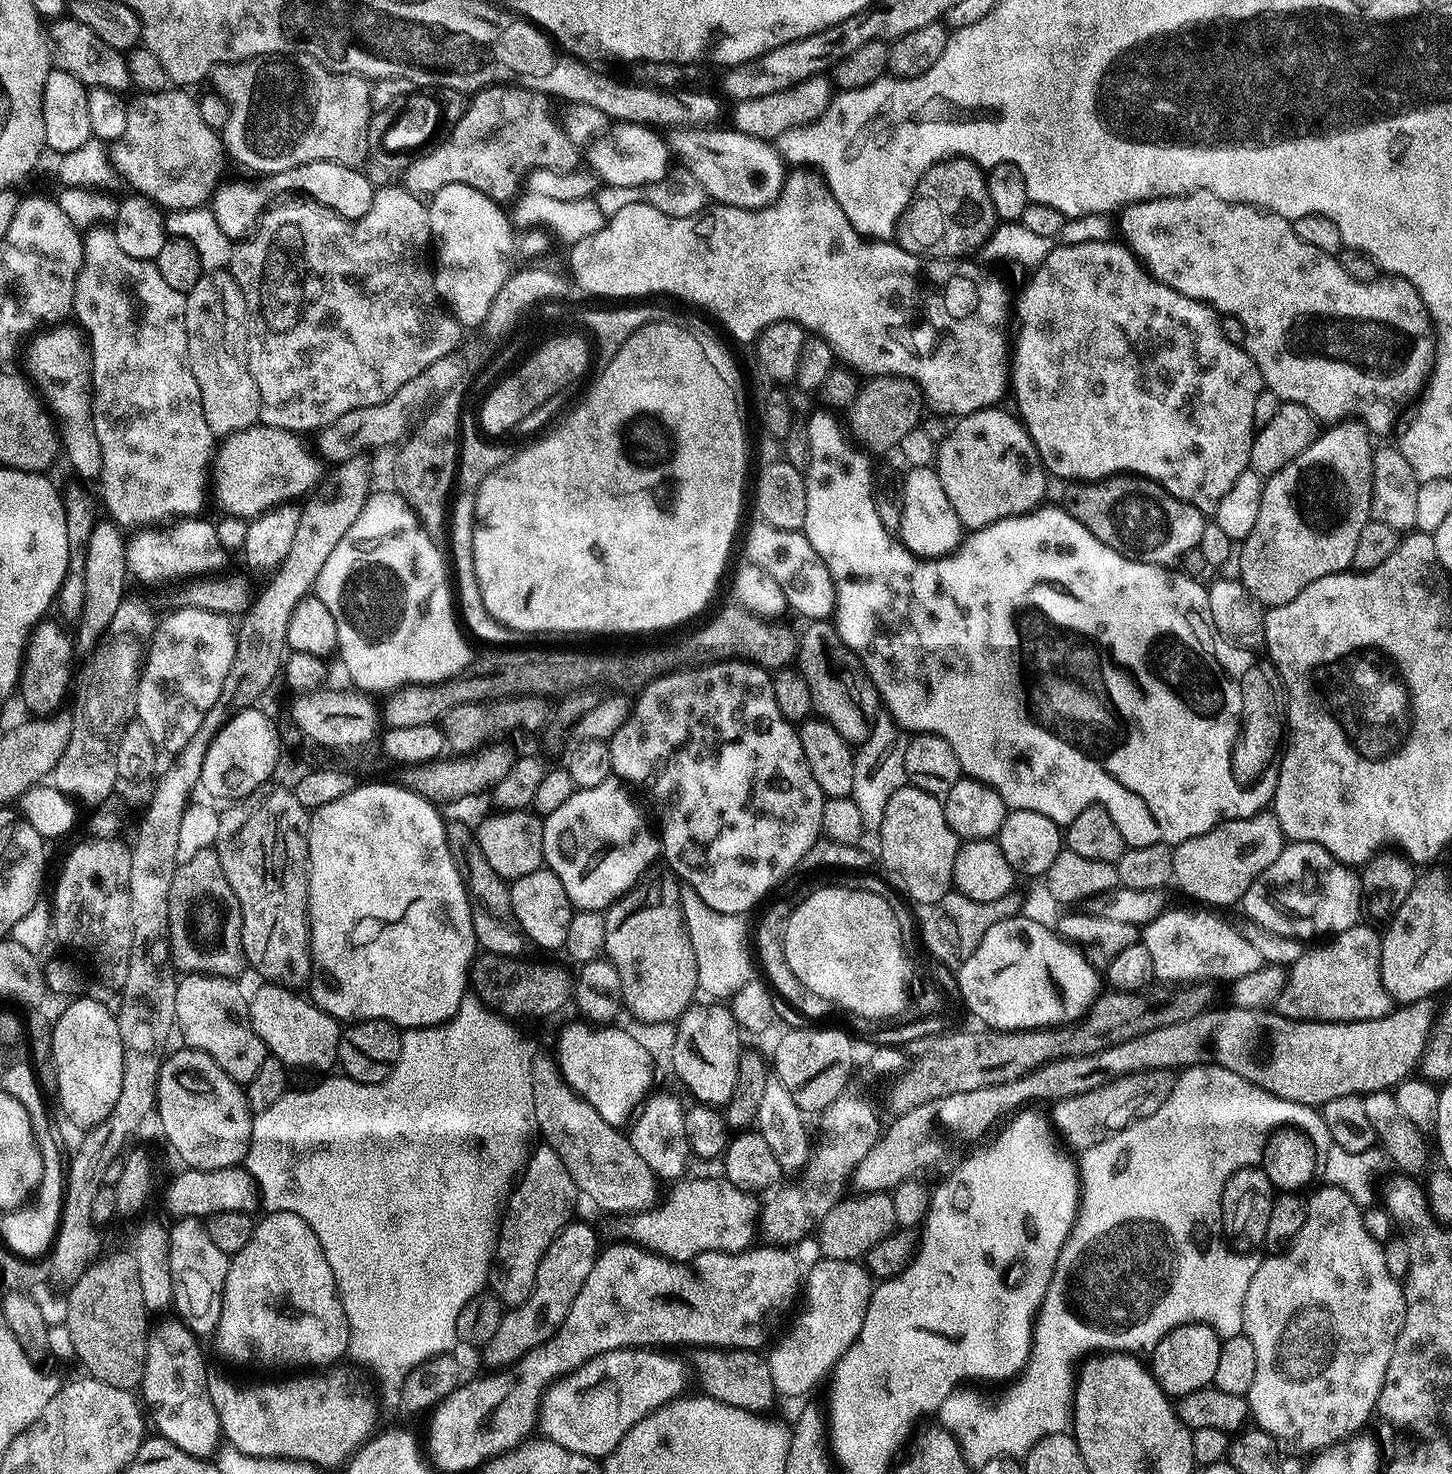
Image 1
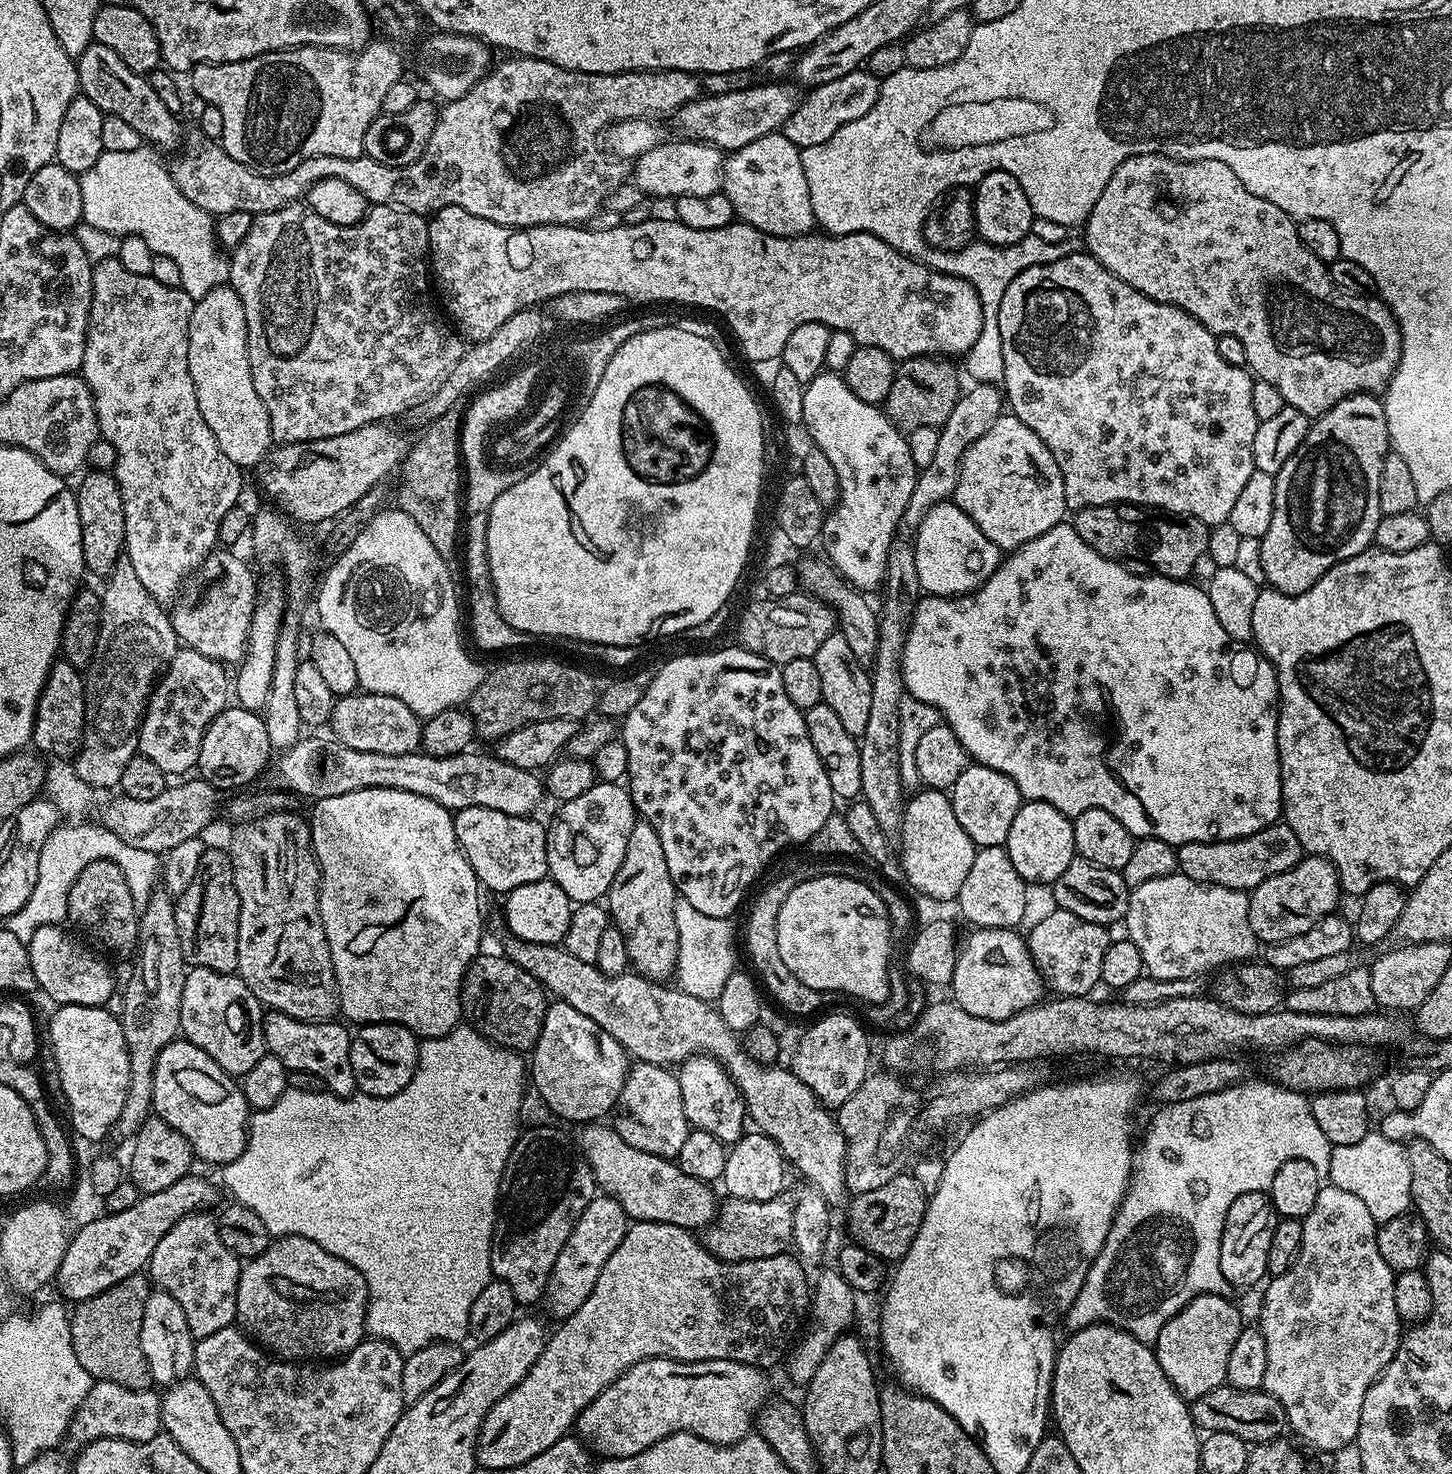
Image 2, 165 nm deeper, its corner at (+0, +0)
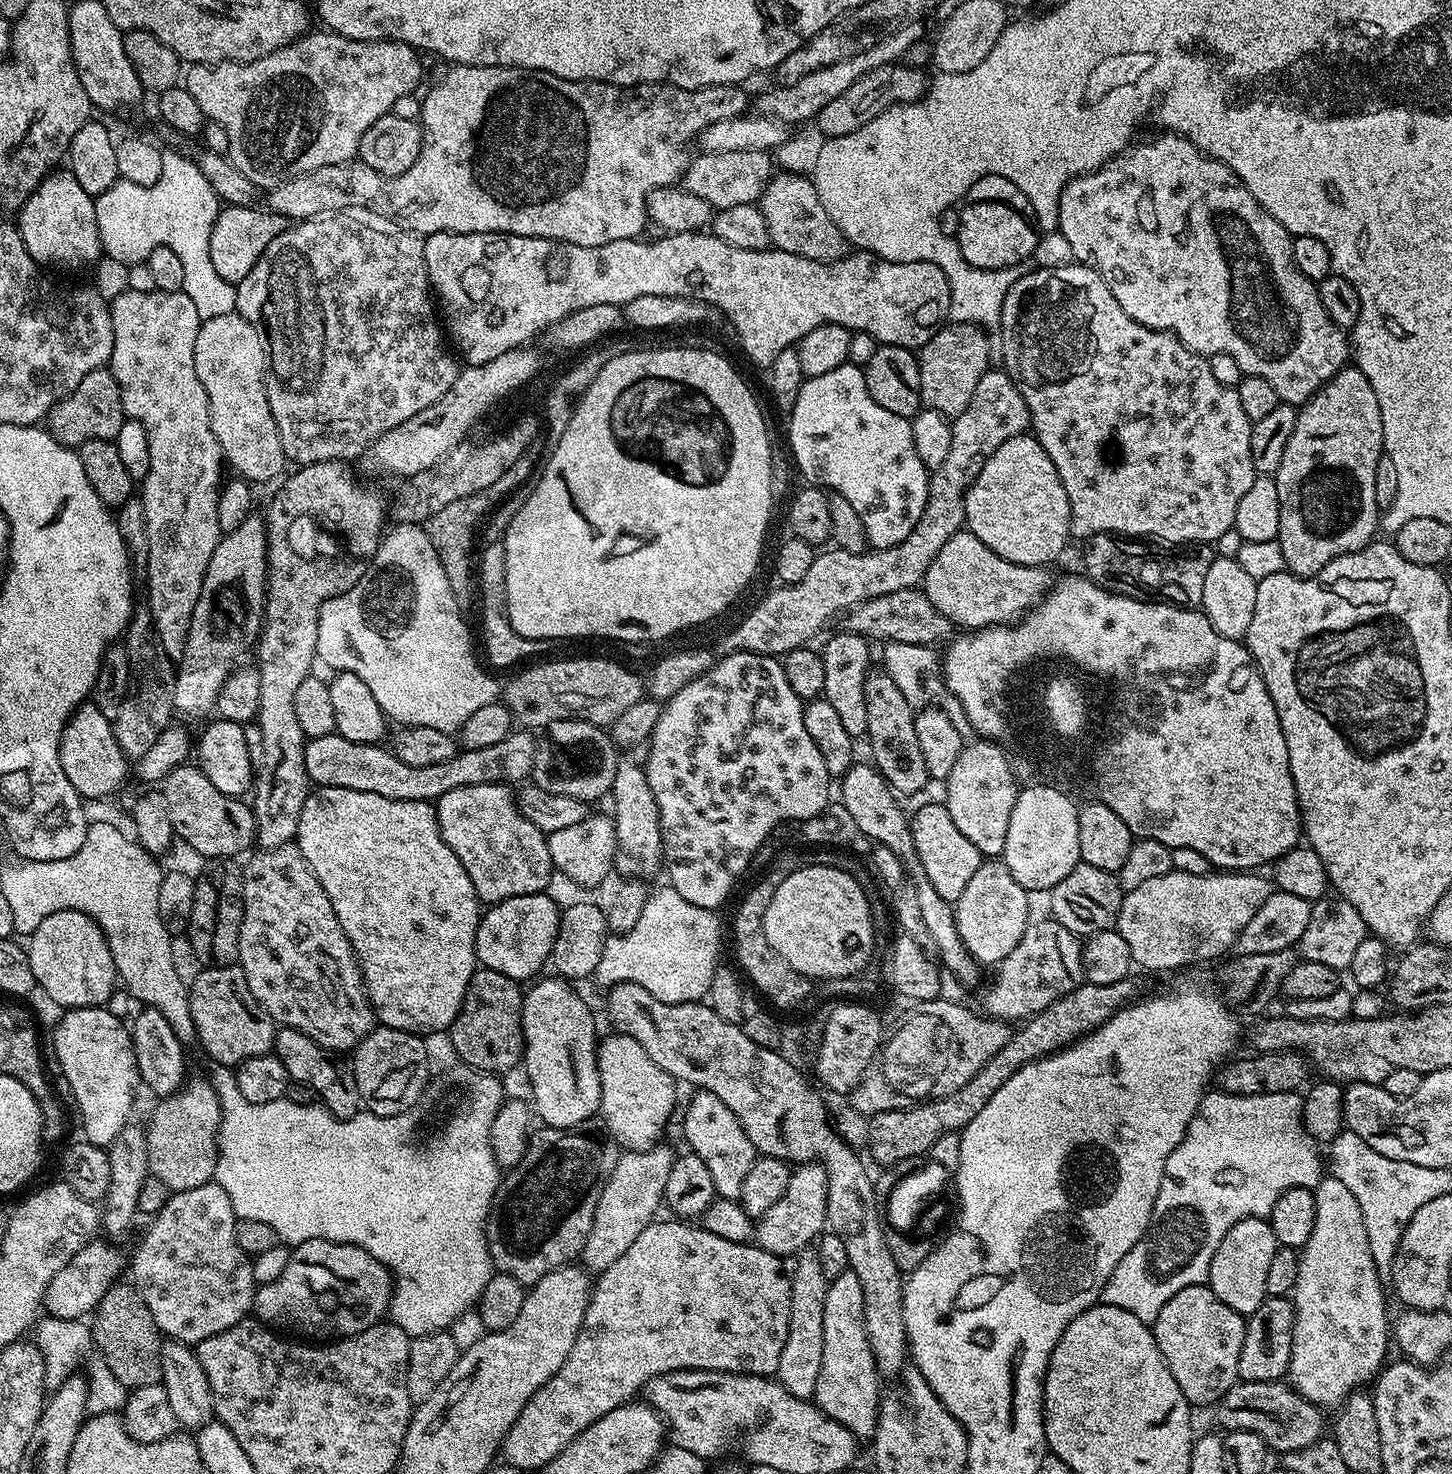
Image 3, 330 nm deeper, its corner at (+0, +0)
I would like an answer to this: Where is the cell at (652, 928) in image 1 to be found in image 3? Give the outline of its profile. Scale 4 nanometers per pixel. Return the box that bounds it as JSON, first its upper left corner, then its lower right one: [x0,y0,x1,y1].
[610,758,664,881]

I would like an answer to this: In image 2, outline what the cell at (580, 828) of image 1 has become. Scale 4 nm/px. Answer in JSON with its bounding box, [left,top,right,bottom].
[547,782,638,904]

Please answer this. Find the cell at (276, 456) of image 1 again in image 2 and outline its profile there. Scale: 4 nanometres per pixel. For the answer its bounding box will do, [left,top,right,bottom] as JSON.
[254,422,410,524]

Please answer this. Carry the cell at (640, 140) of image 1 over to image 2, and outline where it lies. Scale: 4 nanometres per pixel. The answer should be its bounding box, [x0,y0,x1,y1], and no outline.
[634,138,725,197]

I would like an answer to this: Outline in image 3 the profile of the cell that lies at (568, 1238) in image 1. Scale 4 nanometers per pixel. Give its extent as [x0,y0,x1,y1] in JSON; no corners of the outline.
[582,1142,677,1274]

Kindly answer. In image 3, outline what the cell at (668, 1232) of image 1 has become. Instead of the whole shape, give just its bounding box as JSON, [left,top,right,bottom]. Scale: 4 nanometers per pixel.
[754,1162,827,1258]

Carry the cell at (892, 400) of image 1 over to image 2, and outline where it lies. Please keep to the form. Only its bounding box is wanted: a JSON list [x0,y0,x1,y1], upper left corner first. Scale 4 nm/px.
[882,356,962,434]

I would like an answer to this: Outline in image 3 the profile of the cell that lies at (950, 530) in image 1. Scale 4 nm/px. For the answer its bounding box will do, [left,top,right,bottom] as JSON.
[922,530,1050,630]

